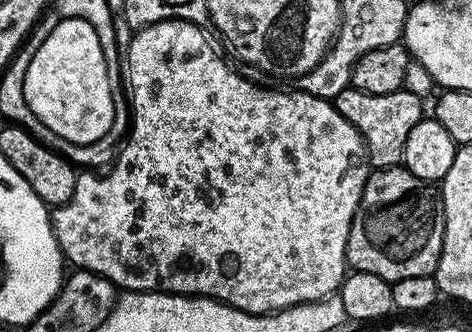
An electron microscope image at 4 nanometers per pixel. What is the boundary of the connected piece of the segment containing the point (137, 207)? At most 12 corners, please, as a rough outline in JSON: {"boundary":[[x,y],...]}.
{"boundary":[[180,19],[50,212],[116,288],[334,296],[373,168],[330,99]]}

